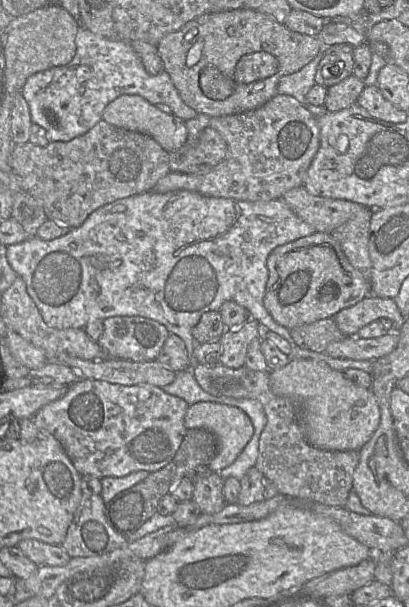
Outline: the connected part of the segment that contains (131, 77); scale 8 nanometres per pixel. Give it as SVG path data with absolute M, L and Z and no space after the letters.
M80 27L75 39L76 53L70 63L37 72L28 77L22 88L22 95L28 103L32 123L46 130L50 142L70 141L87 133L102 119L104 108L120 95L140 95L153 105L166 104L172 113L185 121L188 138L186 143L194 143L201 131L209 127L211 117L198 114L186 105L175 88L169 74L163 70L157 75L150 75L144 68L141 59L128 41L109 40Z

